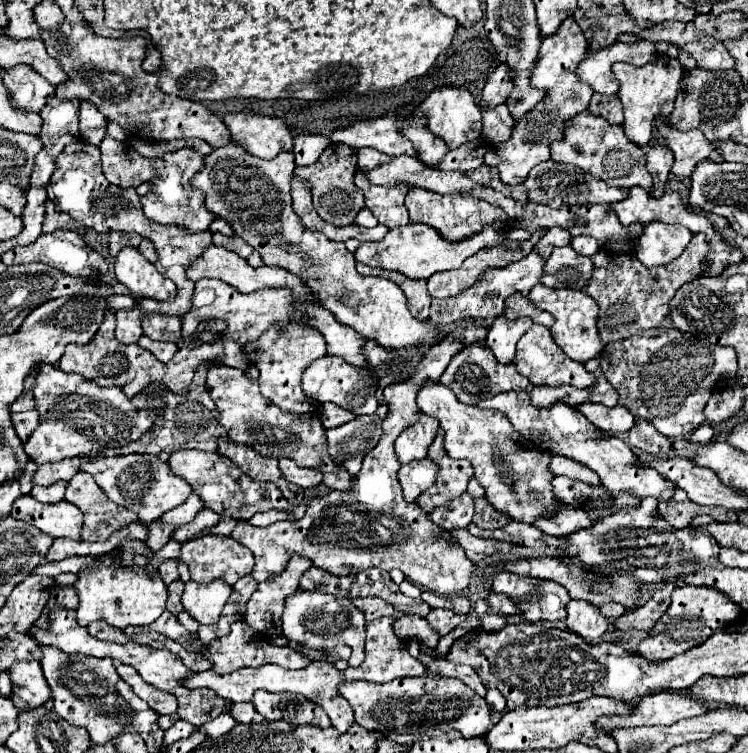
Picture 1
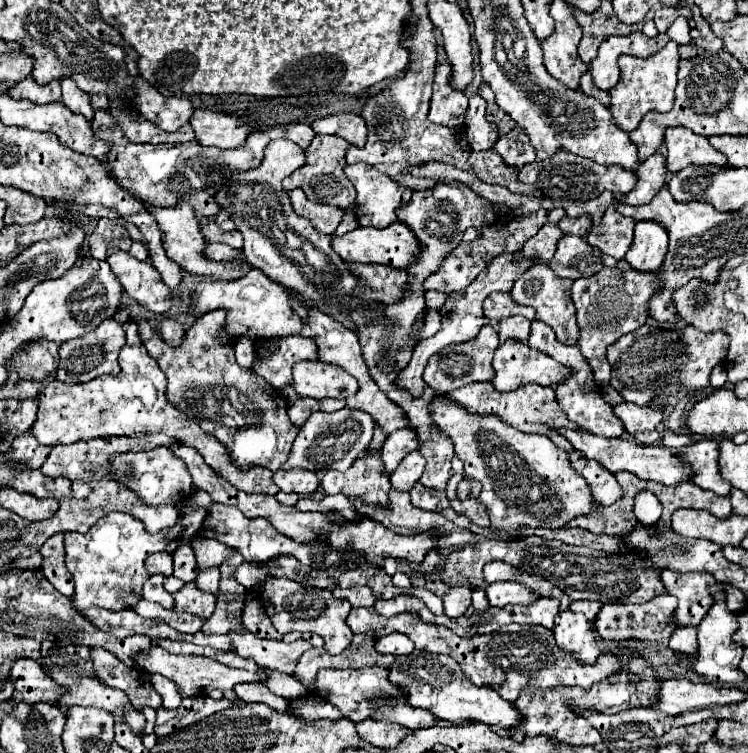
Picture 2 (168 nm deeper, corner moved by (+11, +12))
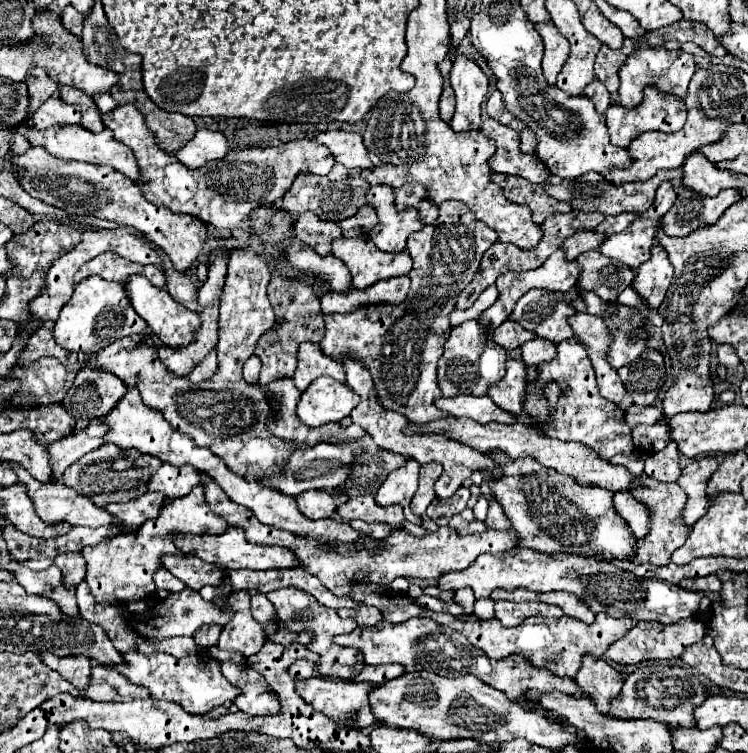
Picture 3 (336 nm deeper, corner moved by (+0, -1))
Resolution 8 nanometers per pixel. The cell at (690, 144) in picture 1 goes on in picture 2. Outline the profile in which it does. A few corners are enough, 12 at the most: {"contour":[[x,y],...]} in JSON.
{"contour":[[684,127],[666,131],[666,169],[732,169],[706,137]]}

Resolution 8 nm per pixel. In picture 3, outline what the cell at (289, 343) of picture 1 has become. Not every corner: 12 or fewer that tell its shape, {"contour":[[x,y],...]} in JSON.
{"contour":[[301,344],[293,374],[303,392],[317,376],[345,382],[345,370],[319,344]]}

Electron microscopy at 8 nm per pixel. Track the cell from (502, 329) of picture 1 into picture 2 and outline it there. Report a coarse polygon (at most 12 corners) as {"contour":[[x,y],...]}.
{"contour":[[508,317],[498,325],[500,343],[526,343],[530,323],[526,317]]}

